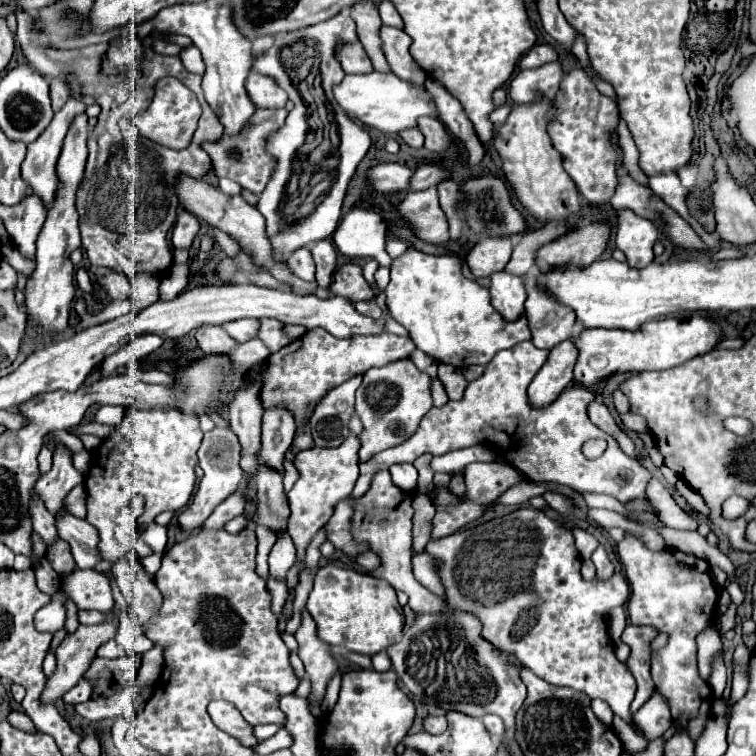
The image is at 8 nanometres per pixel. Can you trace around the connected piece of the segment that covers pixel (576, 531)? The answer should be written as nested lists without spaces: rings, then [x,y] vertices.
[[[572,527],[570,531],[572,531],[574,539],[576,539],[576,549],[580,551],[582,559],[590,559],[592,551],[598,547],[596,537],[594,537],[594,535],[588,535],[588,533],[586,533],[584,529],[580,529],[580,527]]]

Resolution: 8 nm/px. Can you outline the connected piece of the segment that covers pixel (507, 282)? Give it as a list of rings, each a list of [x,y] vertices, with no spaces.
[[[504,271],[492,273],[488,291],[492,297],[492,307],[498,313],[502,313],[504,319],[520,317],[526,301],[526,291],[520,277],[514,277],[512,273],[504,273]]]

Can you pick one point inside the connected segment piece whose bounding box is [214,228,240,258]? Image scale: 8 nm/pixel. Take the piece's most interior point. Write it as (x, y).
(228, 245)

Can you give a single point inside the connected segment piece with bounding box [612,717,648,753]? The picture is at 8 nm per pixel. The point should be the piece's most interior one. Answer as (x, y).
(632, 742)

